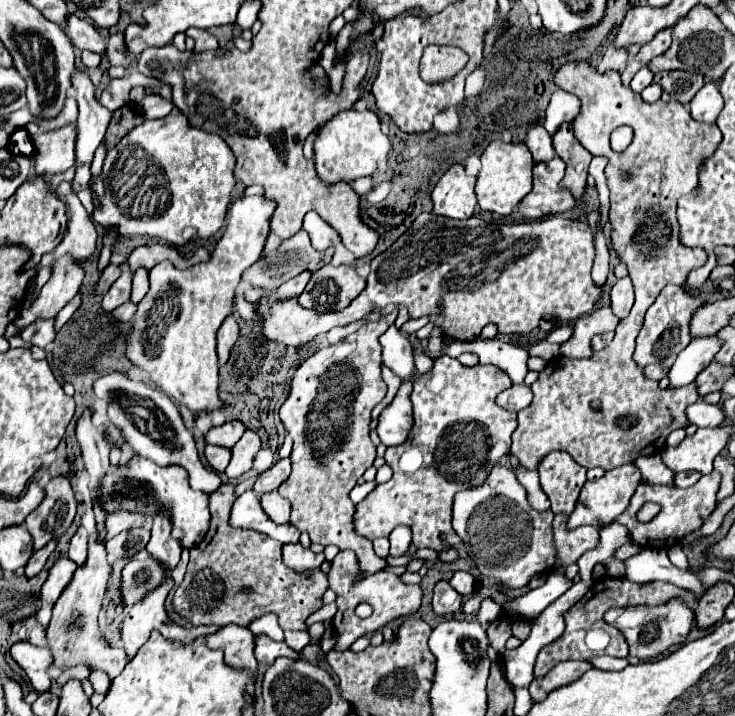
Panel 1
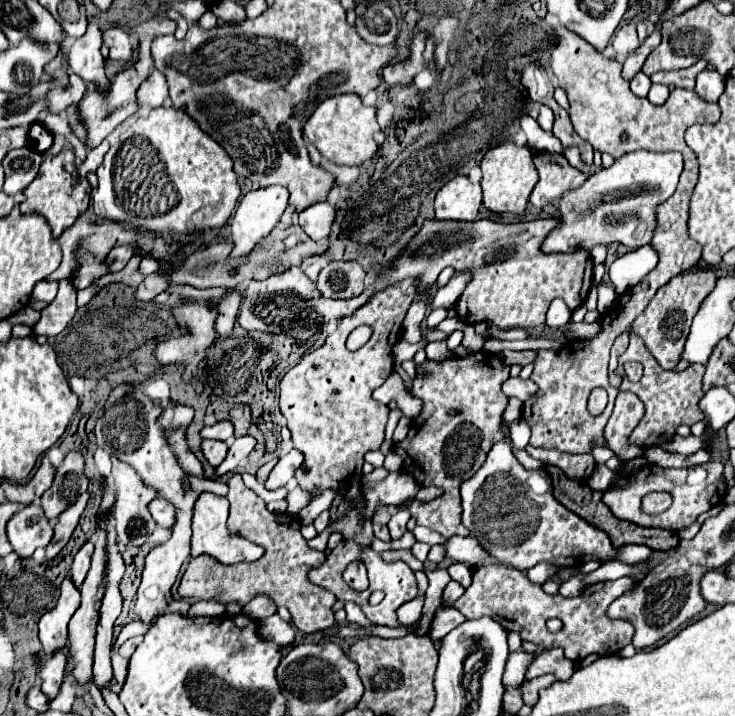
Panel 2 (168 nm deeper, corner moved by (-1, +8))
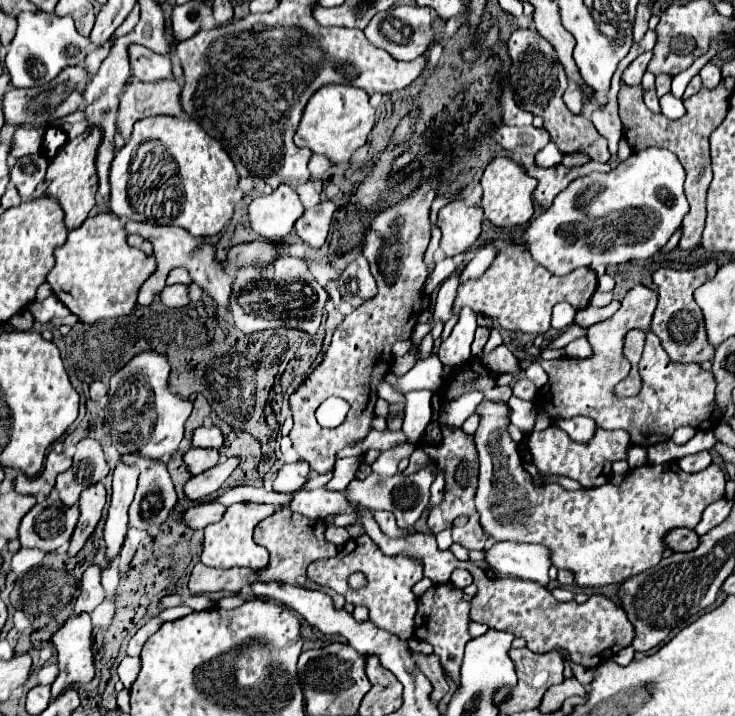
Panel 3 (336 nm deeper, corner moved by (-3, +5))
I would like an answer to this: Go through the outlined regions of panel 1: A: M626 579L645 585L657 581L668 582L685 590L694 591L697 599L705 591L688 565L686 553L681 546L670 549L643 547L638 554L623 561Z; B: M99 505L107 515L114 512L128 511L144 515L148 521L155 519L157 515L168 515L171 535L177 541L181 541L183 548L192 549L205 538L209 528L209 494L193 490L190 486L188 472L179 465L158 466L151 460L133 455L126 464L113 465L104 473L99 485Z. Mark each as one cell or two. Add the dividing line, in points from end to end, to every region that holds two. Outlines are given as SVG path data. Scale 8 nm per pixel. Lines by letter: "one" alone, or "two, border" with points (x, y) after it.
A: two, border (667, 549), (668, 559), (674, 565), (683, 571), (691, 571)
B: one

